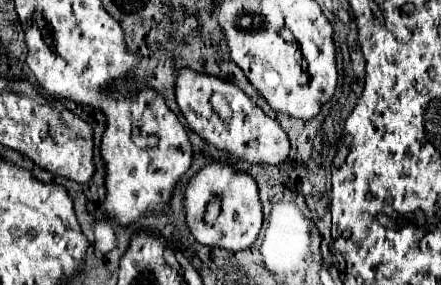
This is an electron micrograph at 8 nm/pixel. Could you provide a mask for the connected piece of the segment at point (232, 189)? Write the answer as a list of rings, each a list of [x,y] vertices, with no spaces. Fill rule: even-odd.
[[[215,162],[205,166],[199,174],[195,174],[183,186],[183,192],[185,192],[185,214],[187,214],[189,230],[201,244],[211,248],[215,246],[225,248],[231,252],[247,250],[253,246],[261,230],[263,212],[261,212],[261,202],[257,194],[257,184],[249,174],[235,172],[231,166],[223,166]],[[213,198],[219,198],[221,202],[221,216],[213,224],[209,224],[205,222],[205,214],[207,214],[207,204]]]

